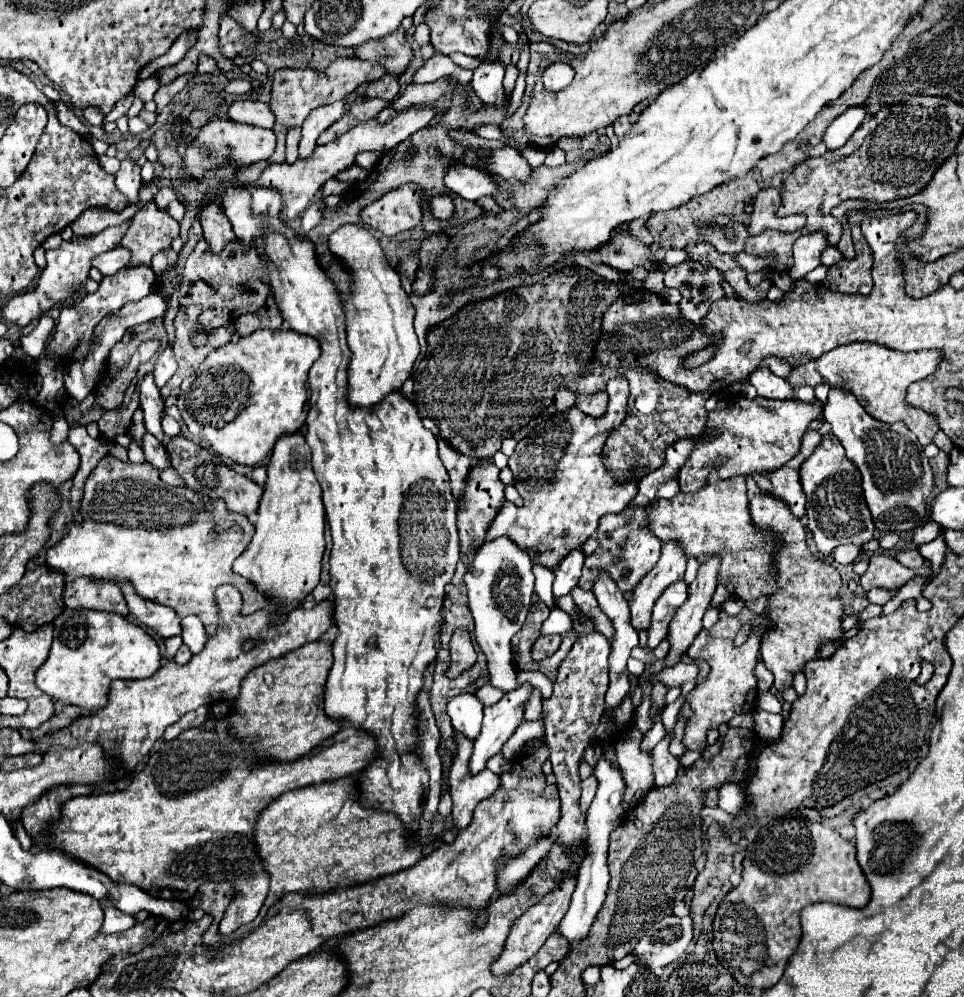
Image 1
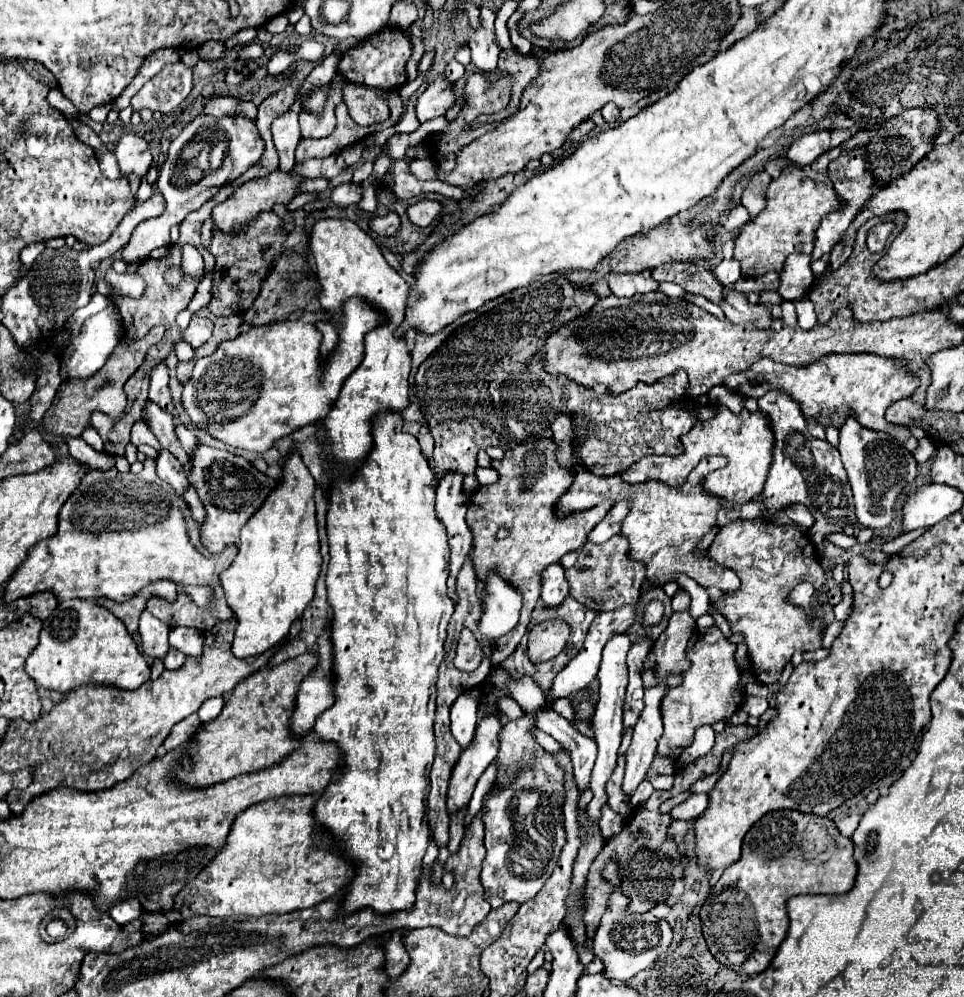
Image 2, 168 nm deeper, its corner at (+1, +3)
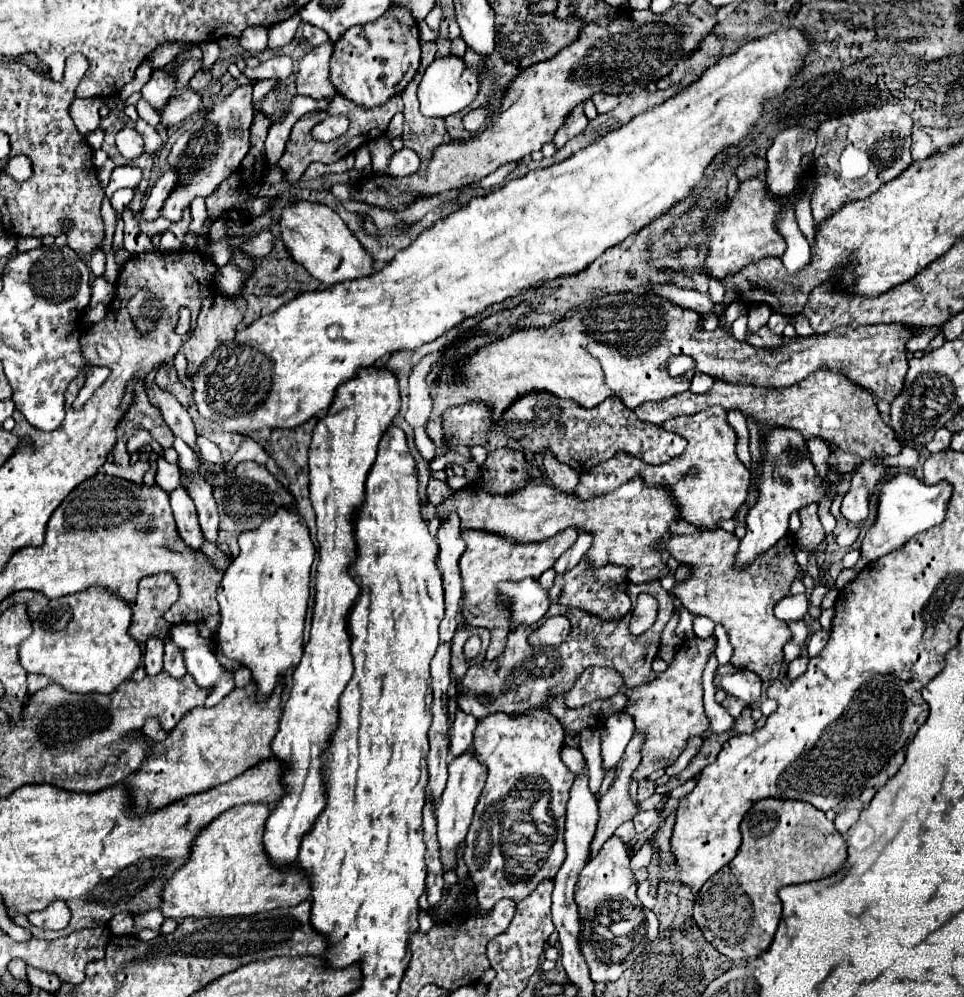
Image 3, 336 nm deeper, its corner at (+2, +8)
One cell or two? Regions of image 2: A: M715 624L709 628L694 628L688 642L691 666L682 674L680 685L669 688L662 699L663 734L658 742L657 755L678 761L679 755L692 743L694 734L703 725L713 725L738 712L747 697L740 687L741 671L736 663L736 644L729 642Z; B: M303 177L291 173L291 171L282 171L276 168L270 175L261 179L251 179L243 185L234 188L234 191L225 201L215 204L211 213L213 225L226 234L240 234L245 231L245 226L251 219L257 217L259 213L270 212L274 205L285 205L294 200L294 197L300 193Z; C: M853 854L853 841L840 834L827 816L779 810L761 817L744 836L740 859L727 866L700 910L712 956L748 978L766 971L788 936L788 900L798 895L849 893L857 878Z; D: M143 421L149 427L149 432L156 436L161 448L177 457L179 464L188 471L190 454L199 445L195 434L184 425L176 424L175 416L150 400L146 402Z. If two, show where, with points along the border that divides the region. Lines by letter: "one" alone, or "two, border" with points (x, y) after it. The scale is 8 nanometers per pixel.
A: one
B: one
C: one
D: two, border (175, 423), (174, 432), (176, 438), (189, 454)

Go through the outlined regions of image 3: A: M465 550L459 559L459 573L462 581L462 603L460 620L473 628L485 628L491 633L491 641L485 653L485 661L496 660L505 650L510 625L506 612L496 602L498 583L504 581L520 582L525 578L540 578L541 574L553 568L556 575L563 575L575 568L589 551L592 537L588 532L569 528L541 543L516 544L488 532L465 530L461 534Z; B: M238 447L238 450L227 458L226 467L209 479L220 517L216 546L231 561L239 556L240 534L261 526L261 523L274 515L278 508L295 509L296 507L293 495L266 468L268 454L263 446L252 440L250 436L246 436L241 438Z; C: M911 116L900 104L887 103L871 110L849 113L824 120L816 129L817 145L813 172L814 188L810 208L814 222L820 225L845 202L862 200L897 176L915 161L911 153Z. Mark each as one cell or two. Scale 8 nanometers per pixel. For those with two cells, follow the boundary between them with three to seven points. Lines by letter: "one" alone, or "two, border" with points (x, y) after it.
A: two, border (580, 532), (571, 545), (552, 564), (552, 567)
B: two, border (264, 465), (248, 460), (241, 461), (232, 470), (228, 471), (224, 468)
C: one

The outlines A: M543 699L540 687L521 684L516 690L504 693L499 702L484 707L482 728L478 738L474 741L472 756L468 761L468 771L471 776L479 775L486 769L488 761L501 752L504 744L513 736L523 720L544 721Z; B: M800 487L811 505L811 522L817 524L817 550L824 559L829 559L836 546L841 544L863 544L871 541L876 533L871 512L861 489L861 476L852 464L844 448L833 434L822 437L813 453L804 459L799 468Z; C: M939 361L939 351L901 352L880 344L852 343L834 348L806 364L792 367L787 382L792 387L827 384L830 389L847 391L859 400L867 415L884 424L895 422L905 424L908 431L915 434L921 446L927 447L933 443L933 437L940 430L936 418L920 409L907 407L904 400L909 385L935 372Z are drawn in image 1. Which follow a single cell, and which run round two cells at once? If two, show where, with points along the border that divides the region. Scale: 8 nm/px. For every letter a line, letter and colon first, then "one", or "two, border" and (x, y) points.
A: two, border (534, 687), (523, 704), (524, 719)
B: one
C: one

